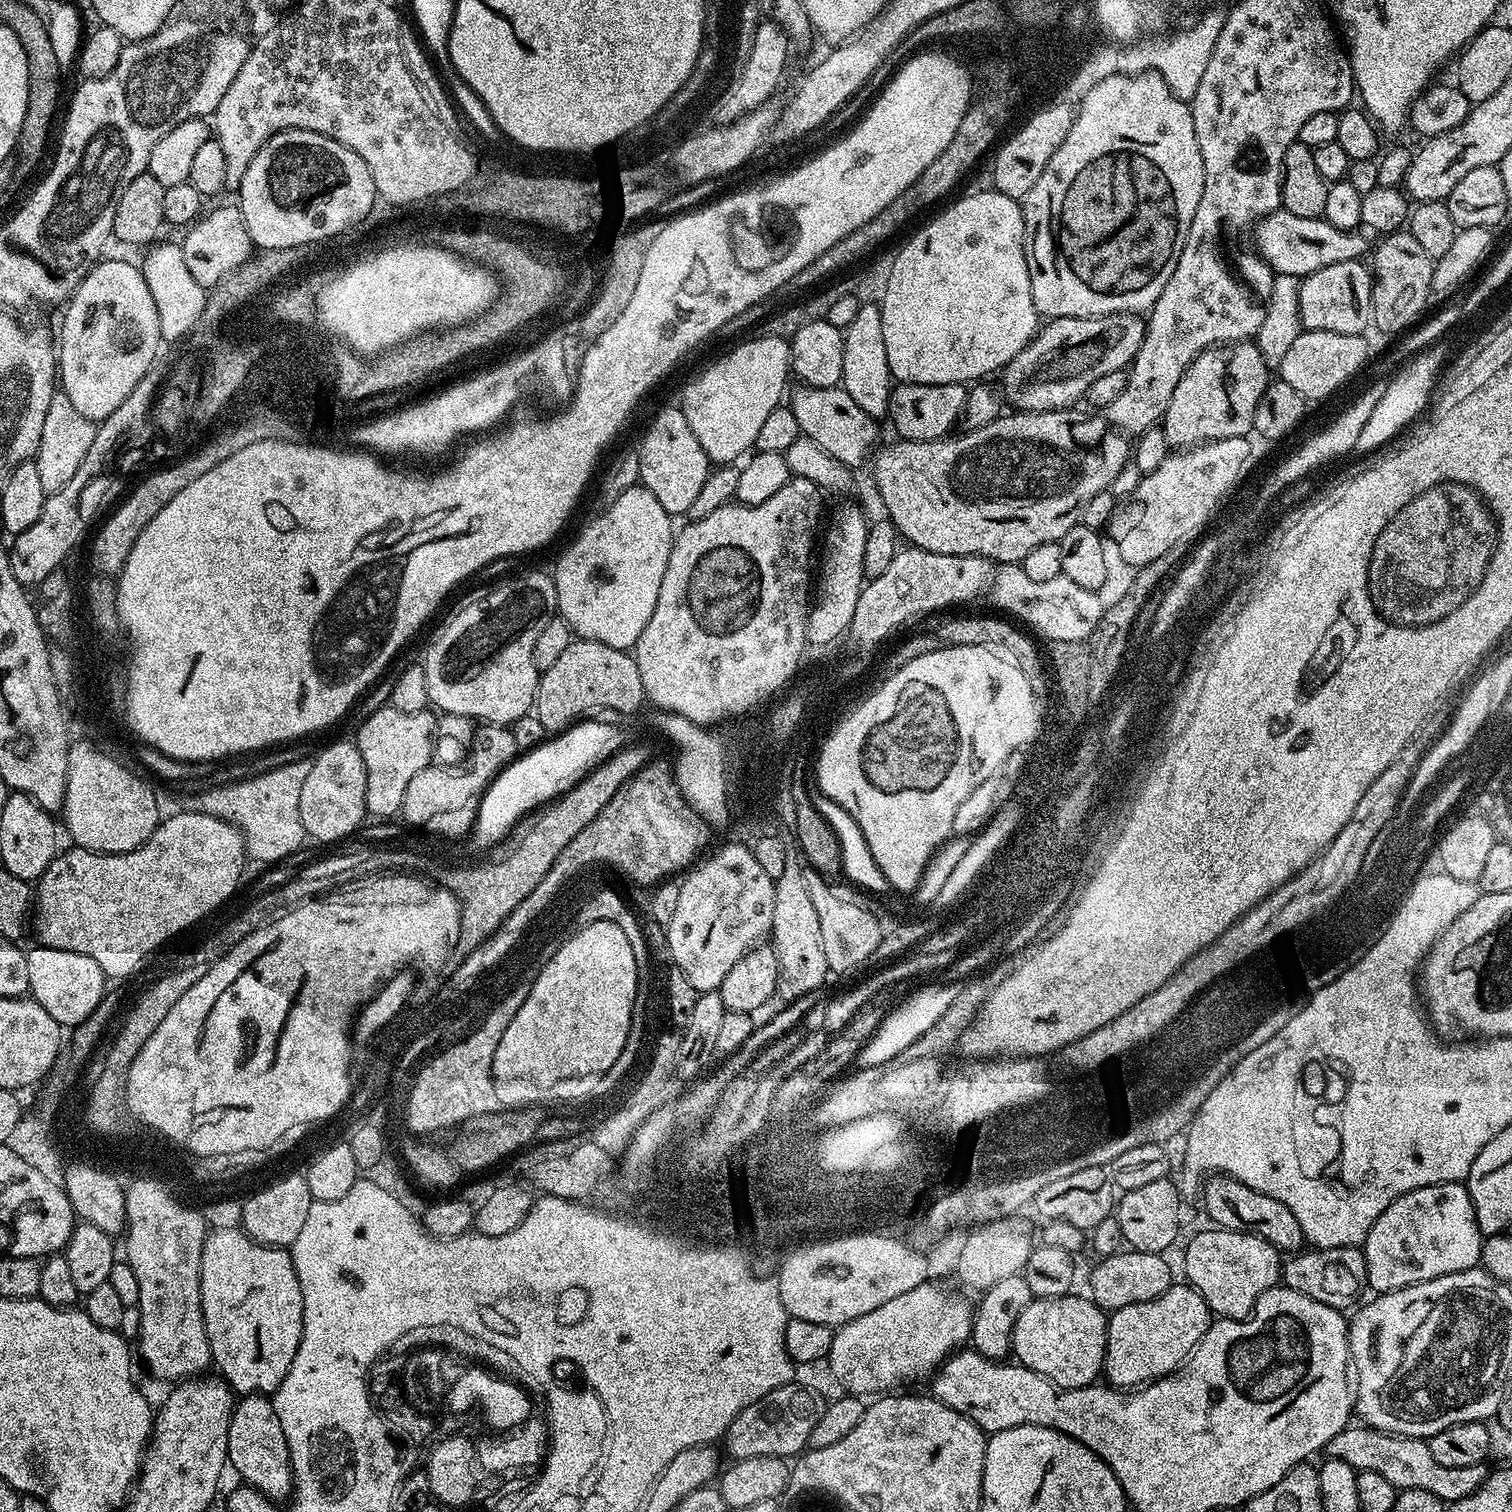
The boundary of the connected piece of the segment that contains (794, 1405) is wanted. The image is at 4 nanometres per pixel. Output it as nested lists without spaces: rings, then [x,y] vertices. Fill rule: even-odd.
[[[797,1381],[784,1384],[777,1390],[763,1395],[758,1401],[744,1407],[728,1427],[724,1443],[734,1460],[748,1457],[794,1458],[805,1451],[815,1423],[825,1413],[827,1399],[812,1386],[804,1386]]]

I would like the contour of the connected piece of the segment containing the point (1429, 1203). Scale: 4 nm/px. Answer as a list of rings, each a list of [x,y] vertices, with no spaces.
[[[1446,1182],[1410,1190],[1410,1194],[1402,1194],[1402,1198],[1390,1202],[1378,1222],[1370,1226],[1370,1234],[1366,1234],[1362,1251],[1366,1258],[1368,1288],[1376,1294],[1393,1292],[1446,1274],[1465,1272],[1481,1263],[1481,1247],[1482,1233],[1474,1214],[1474,1202],[1463,1183]]]

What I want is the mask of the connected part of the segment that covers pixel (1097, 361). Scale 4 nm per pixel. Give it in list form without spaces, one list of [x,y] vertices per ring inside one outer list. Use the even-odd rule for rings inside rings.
[[[1137,313],[1095,316],[1090,319],[1049,319],[1018,355],[1002,369],[1004,388],[1002,396],[1013,409],[1021,412],[1053,412],[1070,408],[1074,402],[1085,397],[1087,388],[1095,380],[1110,372],[1129,367],[1144,340],[1145,321]]]

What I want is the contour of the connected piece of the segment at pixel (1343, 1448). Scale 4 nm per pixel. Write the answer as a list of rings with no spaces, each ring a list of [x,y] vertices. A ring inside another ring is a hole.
[[[1349,1426],[1343,1428],[1338,1434],[1334,1434],[1334,1438],[1330,1438],[1326,1449],[1327,1455],[1331,1459],[1346,1462],[1351,1468],[1355,1468],[1357,1472],[1374,1470],[1378,1474],[1382,1474],[1382,1478],[1387,1478],[1397,1490],[1406,1488],[1410,1490],[1428,1490],[1430,1494],[1434,1494],[1438,1499],[1451,1502],[1466,1498],[1490,1473],[1484,1464],[1475,1464],[1474,1466],[1441,1466],[1434,1459],[1434,1454],[1430,1454],[1430,1446],[1427,1439],[1418,1436],[1393,1436],[1391,1432],[1380,1432],[1376,1428],[1359,1427]]]

